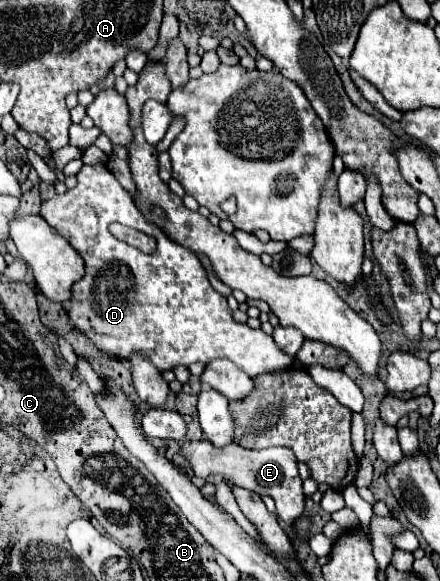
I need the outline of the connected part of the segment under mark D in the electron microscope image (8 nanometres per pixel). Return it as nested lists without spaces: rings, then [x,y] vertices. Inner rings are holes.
[[[103,163],[83,165],[77,173],[77,185],[73,189],[67,189],[63,195],[55,195],[41,203],[41,217],[59,235],[63,235],[85,261],[85,275],[71,289],[67,315],[71,319],[71,325],[87,335],[87,339],[105,355],[113,359],[131,359],[133,355],[143,355],[161,373],[177,365],[207,365],[215,359],[229,359],[251,379],[263,373],[283,371],[293,363],[289,355],[283,355],[275,347],[271,335],[263,333],[261,329],[251,329],[249,325],[233,321],[227,299],[211,287],[197,255],[191,249],[167,239],[167,235],[163,235],[163,231],[155,223],[149,223],[135,207],[129,193],[119,185],[115,175]],[[111,223],[121,223],[155,237],[157,251],[153,255],[145,255],[139,249],[119,241],[109,233]]]

